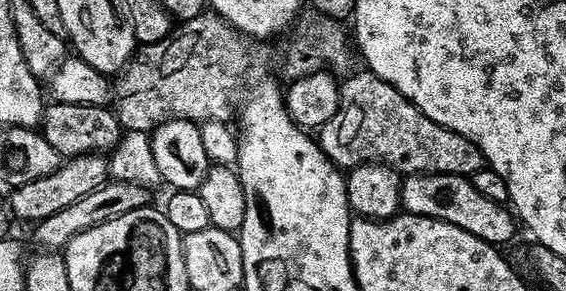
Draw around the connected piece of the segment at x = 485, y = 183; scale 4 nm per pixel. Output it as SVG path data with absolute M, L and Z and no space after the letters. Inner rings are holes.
M483 168L471 177L465 175L408 175L402 181L403 212L420 217L448 221L460 225L476 237L495 245L509 244L514 235L516 215L506 202L507 186L504 179L490 168Z

